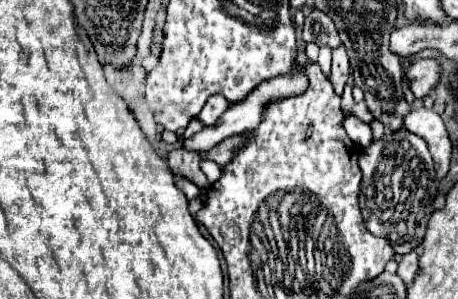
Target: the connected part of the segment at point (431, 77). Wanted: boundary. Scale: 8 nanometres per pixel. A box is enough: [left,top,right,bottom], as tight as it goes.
[407,59,441,99]

